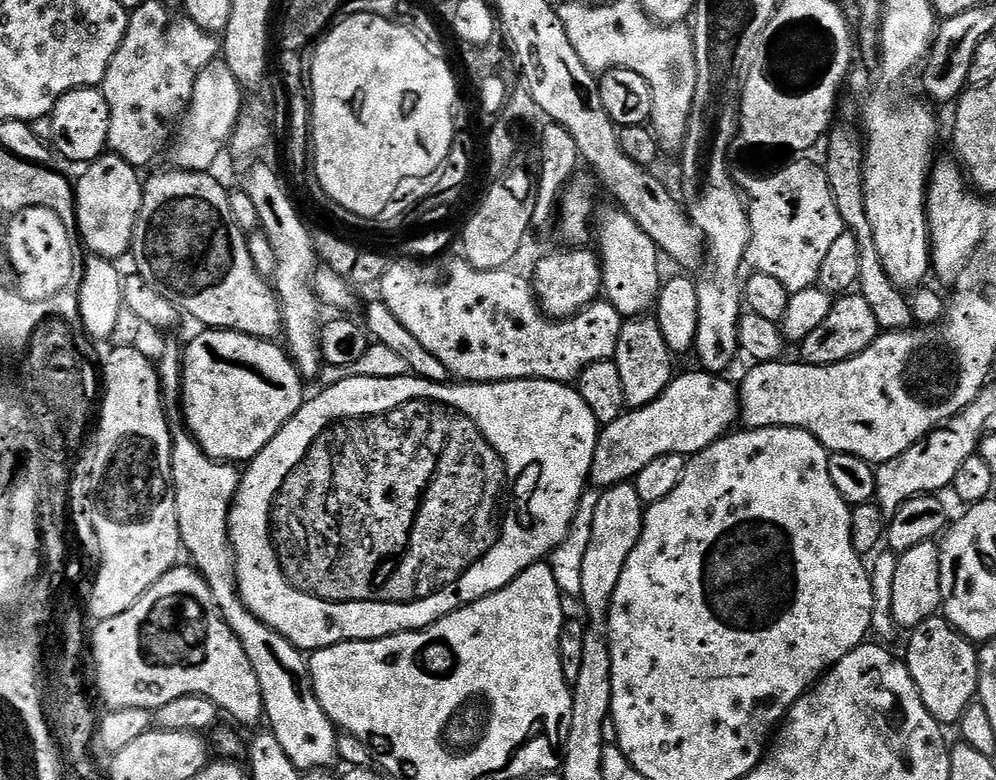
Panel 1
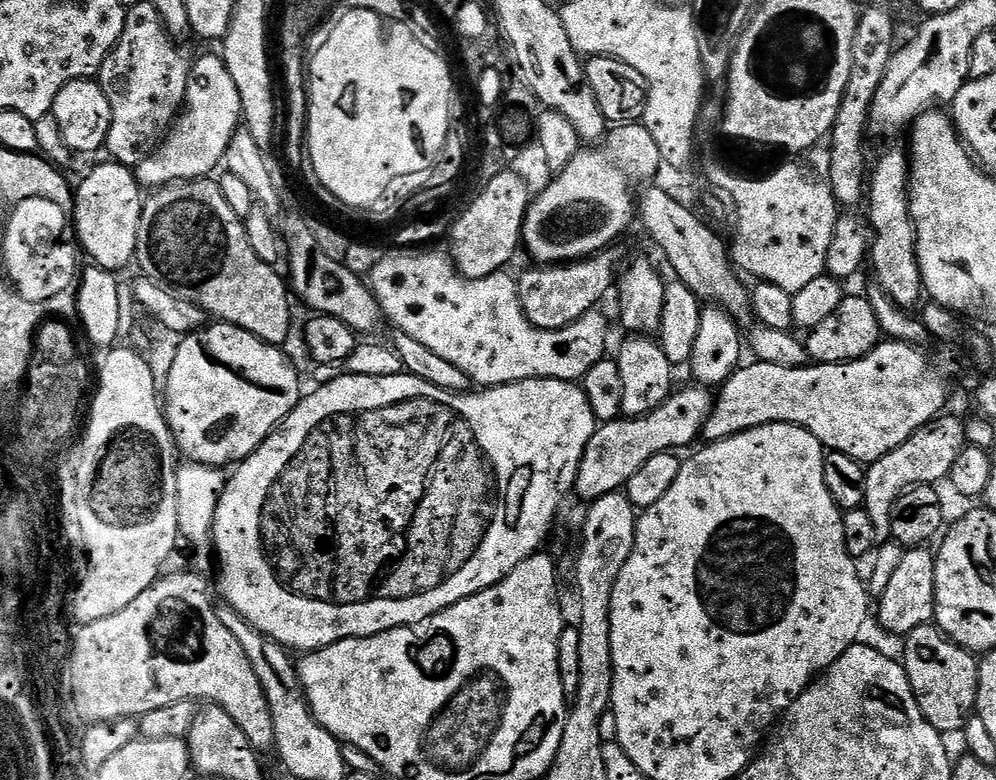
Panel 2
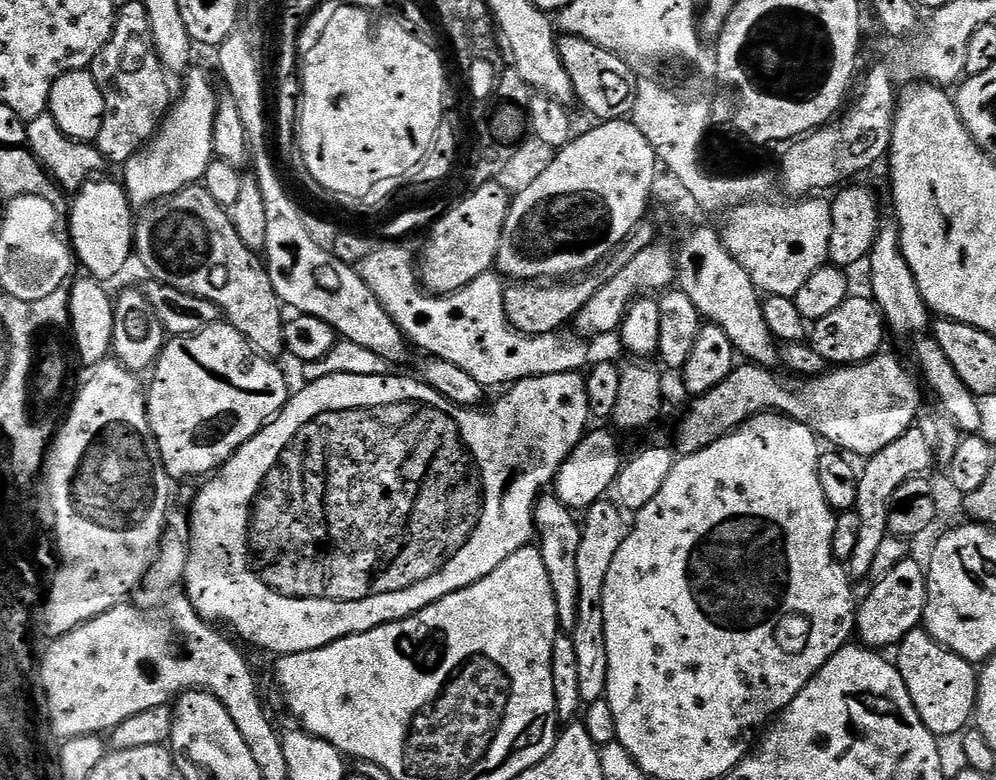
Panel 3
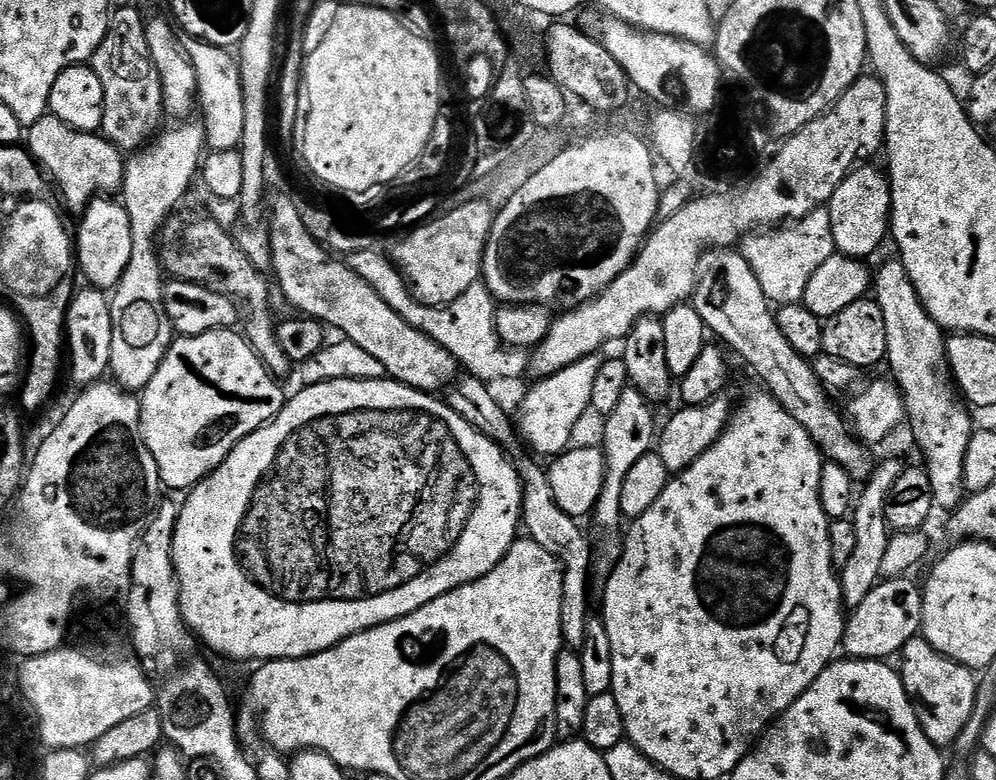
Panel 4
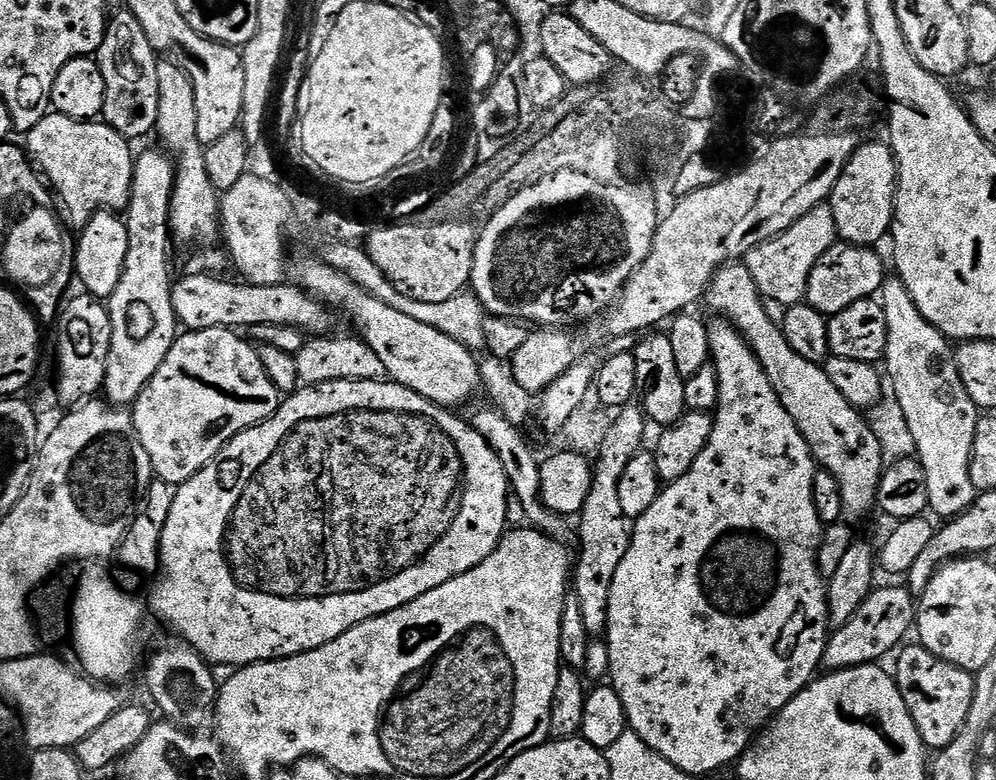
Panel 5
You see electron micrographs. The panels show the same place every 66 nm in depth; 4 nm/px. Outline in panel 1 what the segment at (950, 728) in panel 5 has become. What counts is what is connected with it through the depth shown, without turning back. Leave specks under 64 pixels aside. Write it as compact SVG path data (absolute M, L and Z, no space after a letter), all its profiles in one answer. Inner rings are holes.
M937 614L926 618L918 627L911 629L908 636L908 656L906 663L910 678L914 678L914 686L930 714L942 726L959 725L962 714L977 699L979 690L979 662L980 654L977 645L971 640L967 640L959 630L957 630L949 620L943 615Z

